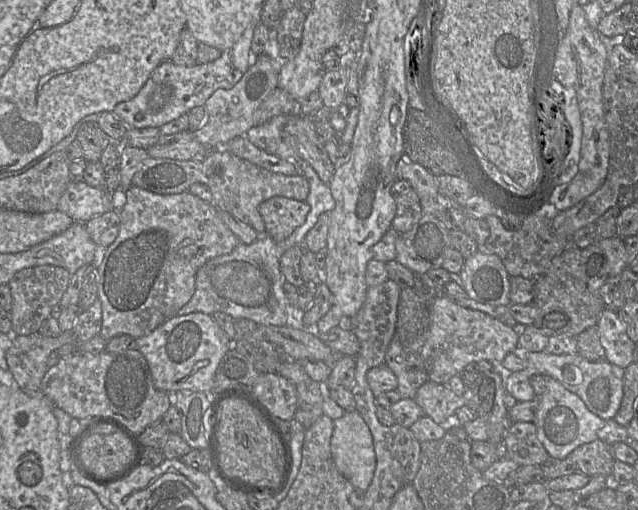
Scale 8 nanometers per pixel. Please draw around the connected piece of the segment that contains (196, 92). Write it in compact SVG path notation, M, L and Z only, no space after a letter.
M260 17L254 18L236 43L221 52L219 58L205 64L180 66L172 61L159 65L144 86L132 99L117 104L113 114L129 128L161 127L162 125L188 113L192 108L204 106L207 99L217 89L231 89L249 69L252 62L251 45Z

